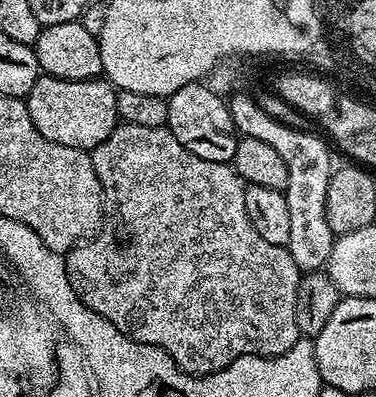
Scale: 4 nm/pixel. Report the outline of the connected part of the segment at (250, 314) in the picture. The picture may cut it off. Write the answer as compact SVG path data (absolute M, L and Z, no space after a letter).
M118 123L116 130L98 148L92 149L91 155L103 197L101 227L92 238L78 244L76 248L70 248L64 257L71 290L75 290L77 297L88 308L107 318L107 322L111 322L115 330L127 334L127 338L163 350L190 376L210 376L212 372L223 370L240 356L278 356L291 350L291 346L302 339L299 326L295 322L295 298L303 274L295 266L295 258L291 258L286 245L267 242L267 238L263 238L263 234L255 230L247 214L245 184L234 168L229 164L207 162L207 158L191 154L191 150L187 150L187 146L183 146L183 142L179 142L179 138L175 138L168 127Z

